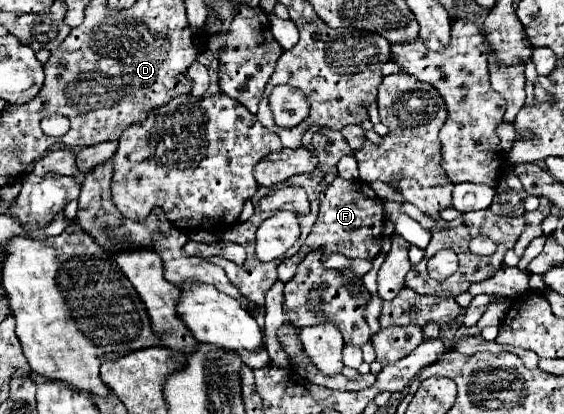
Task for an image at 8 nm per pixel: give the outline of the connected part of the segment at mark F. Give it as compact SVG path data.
M340 176L334 178L334 182L320 194L320 214L314 224L314 230L294 256L282 260L282 264L278 266L278 280L288 282L294 276L300 258L304 258L304 254L308 254L308 250L314 250L316 246L324 248L324 256L340 252L348 258L372 260L376 254L380 254L384 220L386 218L382 200L376 196L376 192L370 188L368 182L344 180Z

